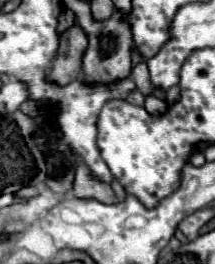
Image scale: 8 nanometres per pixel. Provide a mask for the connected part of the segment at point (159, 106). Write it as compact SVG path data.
M147 97L147 99L145 99L145 111L147 111L147 113L151 113L151 115L163 115L165 109L167 109L165 101L161 101L161 99L157 99L157 97Z

